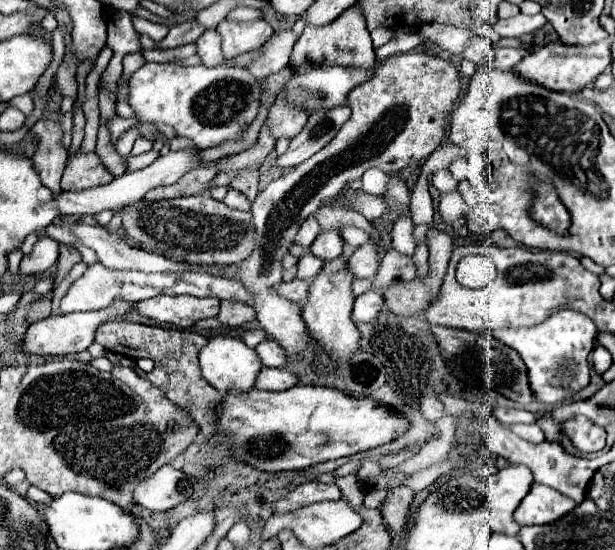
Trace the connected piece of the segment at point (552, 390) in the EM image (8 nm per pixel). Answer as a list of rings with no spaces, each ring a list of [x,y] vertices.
[[[561,310],[539,326],[517,330],[509,328],[491,334],[521,354],[529,370],[529,386],[533,388],[537,400],[553,404],[561,398],[577,394],[588,385],[590,366],[587,356],[593,350],[599,334],[595,322],[589,320],[589,316],[575,310]]]

